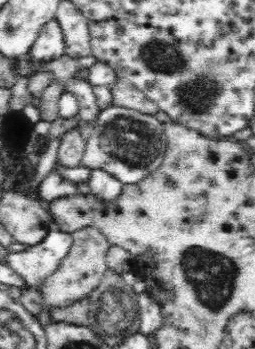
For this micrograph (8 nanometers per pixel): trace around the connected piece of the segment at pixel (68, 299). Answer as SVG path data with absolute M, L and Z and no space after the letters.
M88 227L77 230L71 233L70 236L73 239L73 244L69 254L63 258L58 270L49 276L43 288L39 290L43 300L43 308L36 317L43 328L51 322L49 310L67 308L73 302L88 298L90 293L98 288L101 279L108 270L106 256L113 245L107 241L107 238L97 228Z

